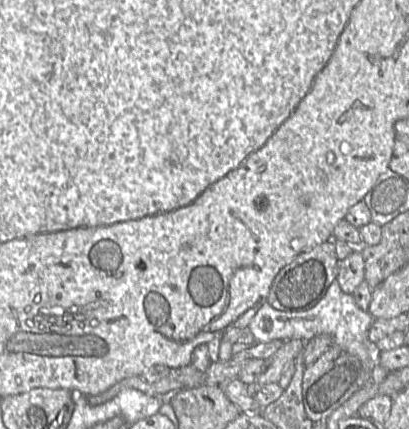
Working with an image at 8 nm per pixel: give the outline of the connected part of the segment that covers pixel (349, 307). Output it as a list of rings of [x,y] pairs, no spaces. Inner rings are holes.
[[[334,280],[323,298],[313,307],[307,310],[284,311],[275,309],[265,302],[247,327],[251,330],[256,343],[290,339],[300,339],[306,342],[318,335],[327,334],[332,337],[335,345],[349,352],[354,352],[355,348],[366,348],[377,356],[379,351],[376,344],[368,337],[374,320],[375,318],[367,310],[362,310],[356,304],[353,295],[344,293],[337,280]]]

